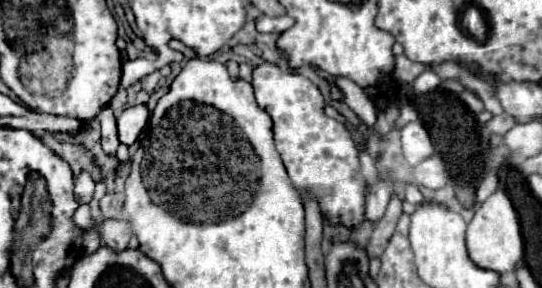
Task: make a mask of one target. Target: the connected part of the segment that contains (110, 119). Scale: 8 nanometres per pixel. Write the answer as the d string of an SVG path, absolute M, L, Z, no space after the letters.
M104 107L98 115L100 119L100 125L102 125L102 149L106 155L116 155L116 149L120 145L118 141L118 135L116 135L116 119L112 115L112 109L110 107Z

